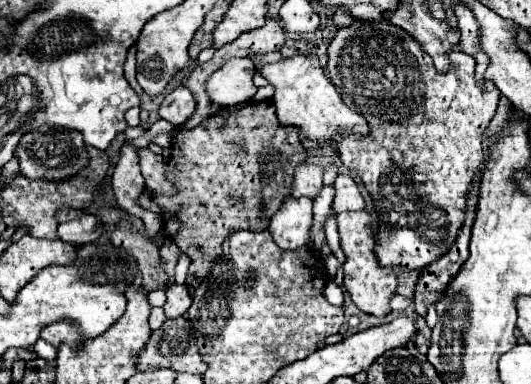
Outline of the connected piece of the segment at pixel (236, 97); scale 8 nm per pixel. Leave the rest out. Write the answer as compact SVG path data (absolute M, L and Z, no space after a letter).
M230 59L226 65L216 69L206 79L206 93L212 103L218 105L238 105L242 101L252 99L256 93L256 85L252 83L254 63L244 59Z

